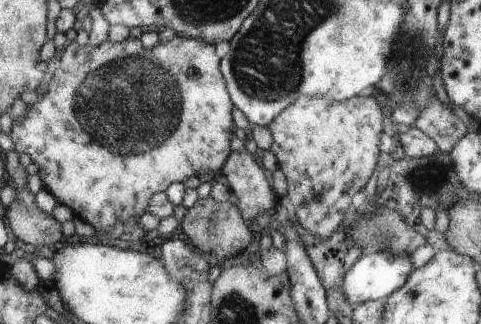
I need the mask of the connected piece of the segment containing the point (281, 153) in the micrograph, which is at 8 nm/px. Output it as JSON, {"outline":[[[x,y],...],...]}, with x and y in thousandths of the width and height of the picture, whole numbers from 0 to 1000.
{"outline":[[[740,293],[709,315],[676,296],[632,296],[590,336],[574,370],[555,389],[568,423],[559,457],[576,488],[580,525],[588,528],[597,552],[597,617],[622,691],[663,741],[676,741],[701,716],[705,691],[713,685],[717,648],[730,636],[734,599],[746,593],[767,562],[767,549],[780,540],[788,512],[784,494],[790,457],[802,432],[796,410],[796,343],[788,330],[788,315],[771,296]]]}

